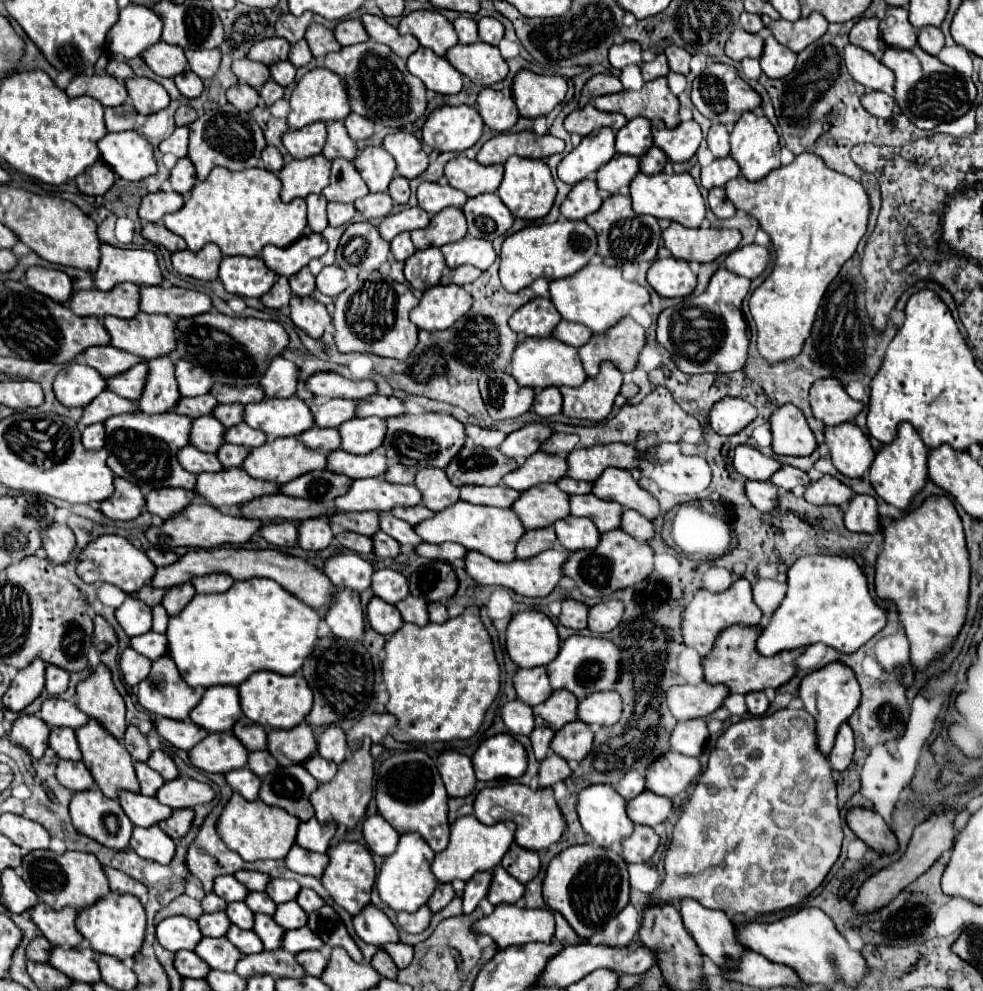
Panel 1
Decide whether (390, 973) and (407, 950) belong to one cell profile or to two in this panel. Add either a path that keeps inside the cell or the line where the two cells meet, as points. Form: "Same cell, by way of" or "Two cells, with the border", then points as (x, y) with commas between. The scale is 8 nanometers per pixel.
Two cells, with the border (382, 949), (385, 950), (391, 956), (391, 959), (393, 959), (395, 965), (397, 965), (397, 967), (400, 970)

